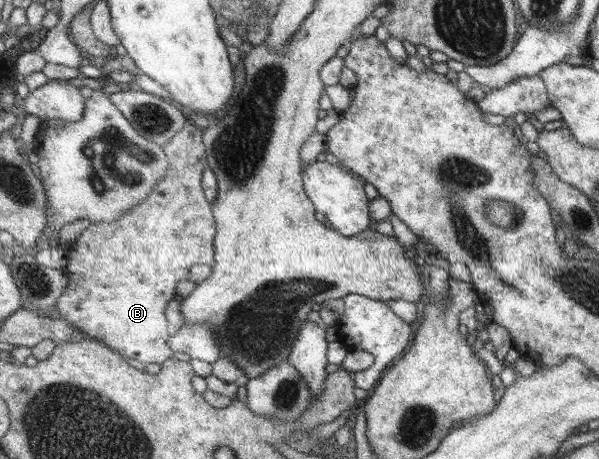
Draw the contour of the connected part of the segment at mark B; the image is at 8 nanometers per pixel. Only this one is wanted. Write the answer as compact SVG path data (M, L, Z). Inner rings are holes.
M192 120L185 123L175 137L163 146L165 156L171 165L164 178L156 183L149 199L137 209L126 211L125 215L112 223L97 222L89 225L86 232L77 239L75 251L69 252L65 272L70 285L54 305L72 327L93 337L107 347L120 350L125 359L135 359L144 366L147 363L162 364L173 357L167 346L167 322L164 316L165 304L176 293L177 281L187 280L187 269L191 265L208 265L214 261L214 240L216 236L215 217L211 204L204 198L201 179L207 168L207 153L204 151L203 132L193 125Z

